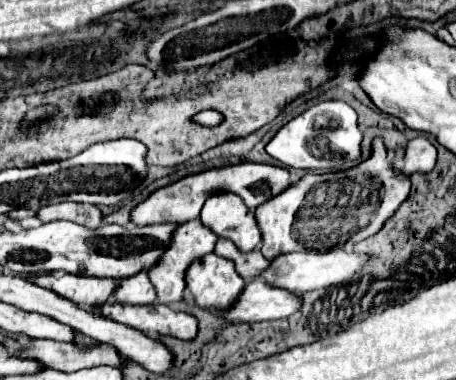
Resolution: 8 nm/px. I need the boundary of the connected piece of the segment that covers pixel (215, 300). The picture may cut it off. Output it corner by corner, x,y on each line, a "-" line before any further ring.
213,252
195,260
191,268
187,268
185,284
197,304
205,310
227,310
245,286
231,260
223,260

